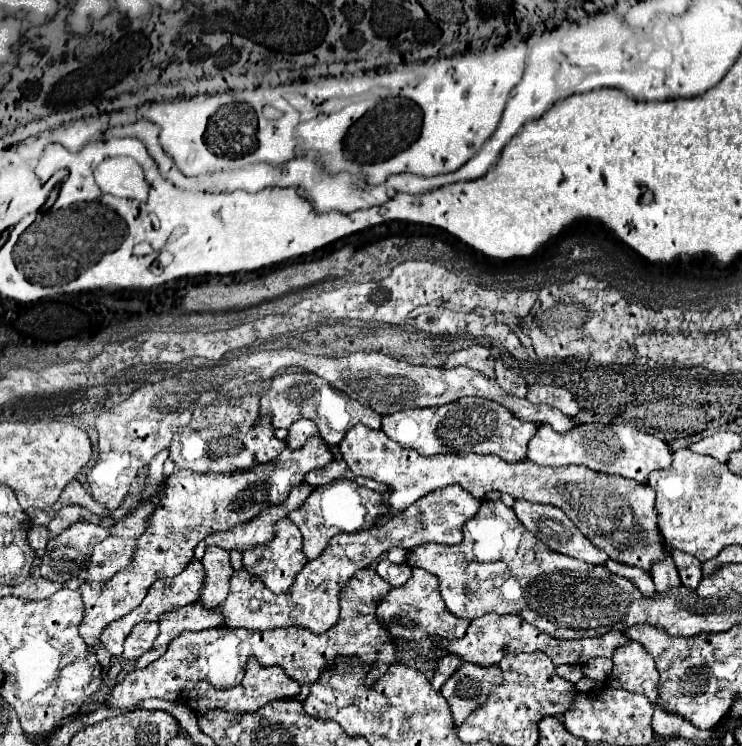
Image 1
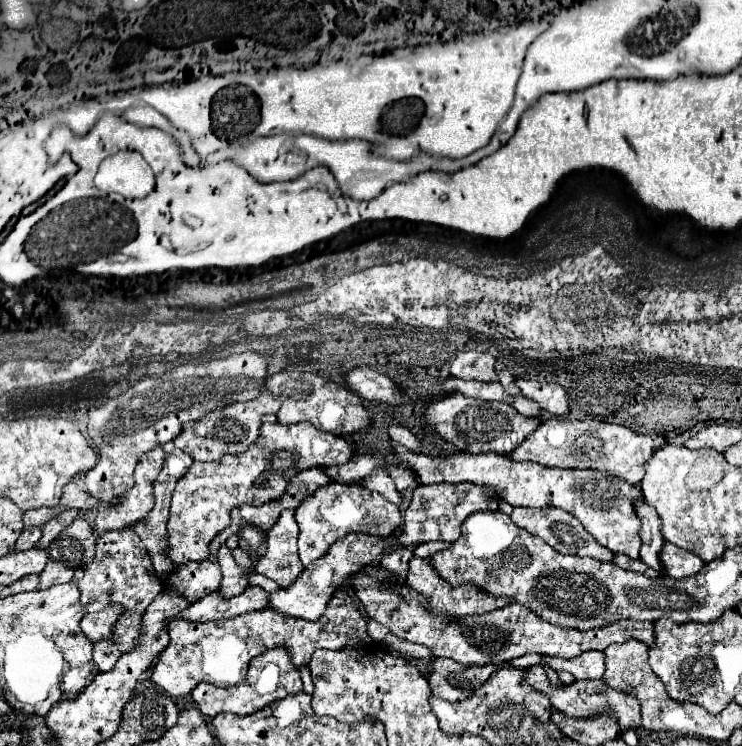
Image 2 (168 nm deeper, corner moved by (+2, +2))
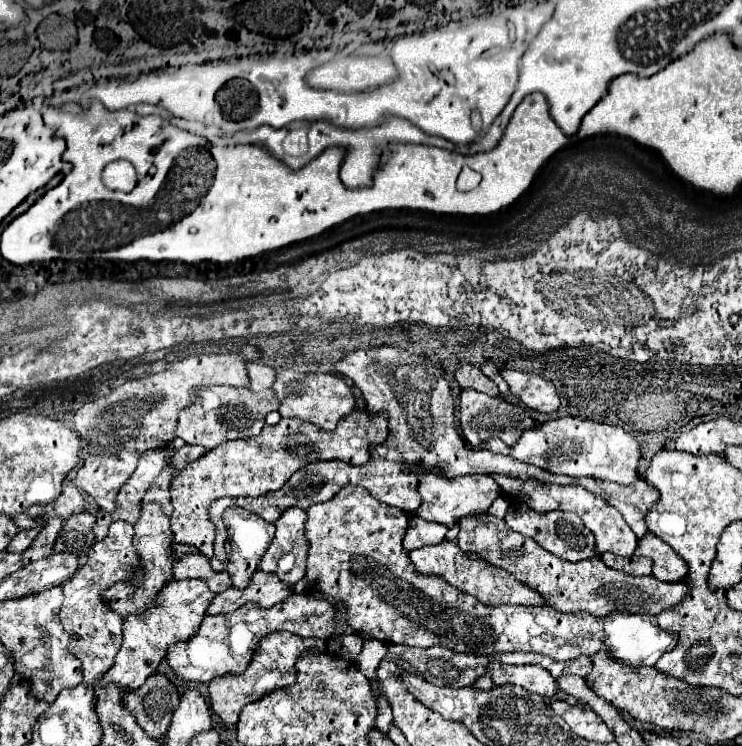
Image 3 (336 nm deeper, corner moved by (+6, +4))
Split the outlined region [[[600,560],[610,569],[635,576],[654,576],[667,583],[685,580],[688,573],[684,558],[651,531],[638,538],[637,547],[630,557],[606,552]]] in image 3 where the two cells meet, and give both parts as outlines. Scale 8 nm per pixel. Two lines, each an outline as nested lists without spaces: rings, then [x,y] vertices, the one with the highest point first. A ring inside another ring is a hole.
[[[651,531],[638,538],[633,555],[650,559],[653,562],[653,576],[659,581],[676,583],[685,580],[688,573],[688,565],[684,558]]]
[[[606,552],[600,556],[600,560],[604,562],[606,567],[622,571],[629,575],[653,576],[653,562],[647,559],[647,557],[640,557],[637,555],[622,557],[614,553]]]

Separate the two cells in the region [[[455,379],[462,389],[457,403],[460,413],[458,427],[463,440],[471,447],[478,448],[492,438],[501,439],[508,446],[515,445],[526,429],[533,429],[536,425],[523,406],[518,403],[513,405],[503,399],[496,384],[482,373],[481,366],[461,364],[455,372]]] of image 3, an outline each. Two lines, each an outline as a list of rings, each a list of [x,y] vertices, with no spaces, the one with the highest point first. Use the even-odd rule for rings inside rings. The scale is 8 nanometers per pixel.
[[[461,364],[455,372],[455,379],[462,390],[470,389],[495,398],[501,396],[496,384],[482,373],[481,366]]]
[[[465,389],[459,395],[460,399],[457,403],[460,413],[460,434],[463,440],[471,447],[478,448],[479,445],[492,438],[501,439],[508,446],[515,445],[522,433],[526,429],[533,429],[536,425],[534,419],[526,411],[523,406],[518,403],[512,404],[500,397],[490,397],[478,391]]]

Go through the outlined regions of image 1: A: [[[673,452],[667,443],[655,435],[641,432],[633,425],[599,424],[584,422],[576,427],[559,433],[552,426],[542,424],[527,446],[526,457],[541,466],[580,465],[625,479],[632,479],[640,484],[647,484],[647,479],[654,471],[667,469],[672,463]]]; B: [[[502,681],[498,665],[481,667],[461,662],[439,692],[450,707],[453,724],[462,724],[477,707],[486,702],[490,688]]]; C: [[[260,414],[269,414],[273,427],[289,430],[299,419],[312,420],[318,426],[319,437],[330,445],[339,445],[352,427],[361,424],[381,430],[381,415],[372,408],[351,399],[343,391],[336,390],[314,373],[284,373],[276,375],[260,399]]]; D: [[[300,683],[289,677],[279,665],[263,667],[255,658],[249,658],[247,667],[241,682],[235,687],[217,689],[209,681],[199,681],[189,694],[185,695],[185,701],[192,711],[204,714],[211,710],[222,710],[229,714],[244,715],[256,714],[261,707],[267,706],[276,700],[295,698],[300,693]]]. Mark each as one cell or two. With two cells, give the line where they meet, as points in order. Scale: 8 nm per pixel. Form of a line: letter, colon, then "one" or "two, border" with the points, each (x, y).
A: one
B: one
C: one
D: one

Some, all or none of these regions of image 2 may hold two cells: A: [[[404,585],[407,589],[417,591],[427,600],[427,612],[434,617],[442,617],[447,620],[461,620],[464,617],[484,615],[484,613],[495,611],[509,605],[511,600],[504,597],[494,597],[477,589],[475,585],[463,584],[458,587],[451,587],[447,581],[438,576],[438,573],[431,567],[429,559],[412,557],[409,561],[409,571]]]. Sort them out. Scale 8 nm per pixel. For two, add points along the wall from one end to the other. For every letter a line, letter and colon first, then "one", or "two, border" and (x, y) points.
A: one

